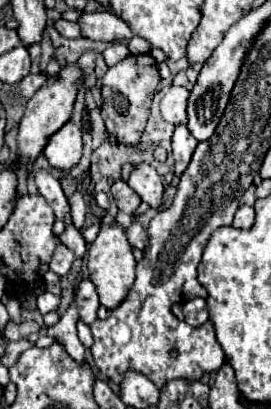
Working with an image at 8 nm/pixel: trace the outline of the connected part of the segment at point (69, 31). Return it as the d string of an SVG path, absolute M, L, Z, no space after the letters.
M59 19L59 21L53 23L53 27L55 27L63 37L69 37L69 39L77 39L77 37L81 37L81 33L79 33L79 25L77 25L77 23Z

